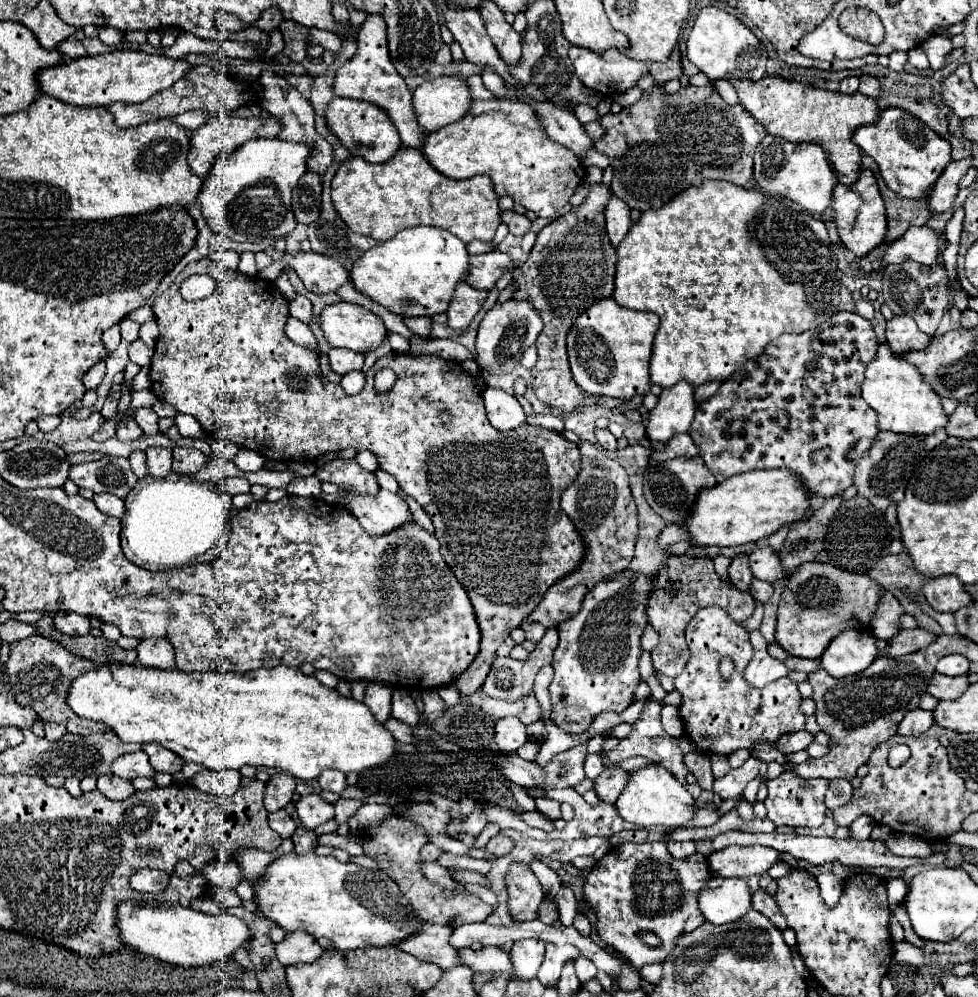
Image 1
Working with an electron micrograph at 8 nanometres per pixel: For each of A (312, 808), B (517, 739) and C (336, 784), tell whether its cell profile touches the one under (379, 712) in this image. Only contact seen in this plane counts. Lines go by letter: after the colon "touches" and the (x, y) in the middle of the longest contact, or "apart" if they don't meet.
A: apart
B: apart
C: apart

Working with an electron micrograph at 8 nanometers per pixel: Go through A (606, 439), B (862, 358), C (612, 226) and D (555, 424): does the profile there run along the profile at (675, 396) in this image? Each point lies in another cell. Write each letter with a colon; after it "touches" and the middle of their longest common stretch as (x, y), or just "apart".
A: apart
B: touches (693, 417)
C: apart
D: apart

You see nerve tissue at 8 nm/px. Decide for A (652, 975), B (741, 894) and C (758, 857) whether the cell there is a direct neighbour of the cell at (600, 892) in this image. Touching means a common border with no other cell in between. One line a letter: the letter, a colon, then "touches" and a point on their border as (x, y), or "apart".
A: touches (650, 964)
B: touches (697, 900)
C: touches (708, 867)

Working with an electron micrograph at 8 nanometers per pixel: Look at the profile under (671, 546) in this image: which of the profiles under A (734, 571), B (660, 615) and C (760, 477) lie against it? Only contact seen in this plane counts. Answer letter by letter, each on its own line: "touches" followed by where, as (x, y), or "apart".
A: apart
B: touches (675, 553)
C: touches (688, 533)

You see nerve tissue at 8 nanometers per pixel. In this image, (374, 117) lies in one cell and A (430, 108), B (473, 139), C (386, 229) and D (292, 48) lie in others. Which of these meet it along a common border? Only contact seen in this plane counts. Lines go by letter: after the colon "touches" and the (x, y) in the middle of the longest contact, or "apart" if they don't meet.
A: apart
B: apart
C: touches (376, 162)
D: apart

